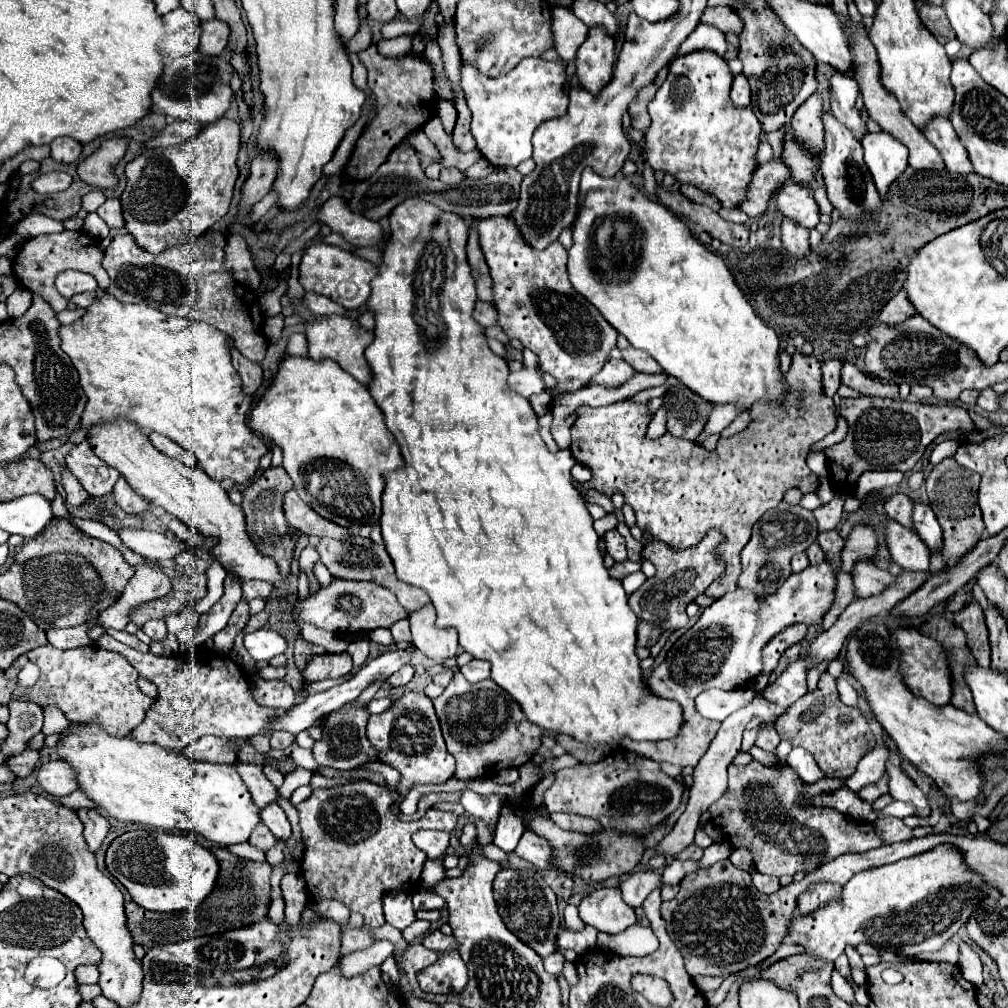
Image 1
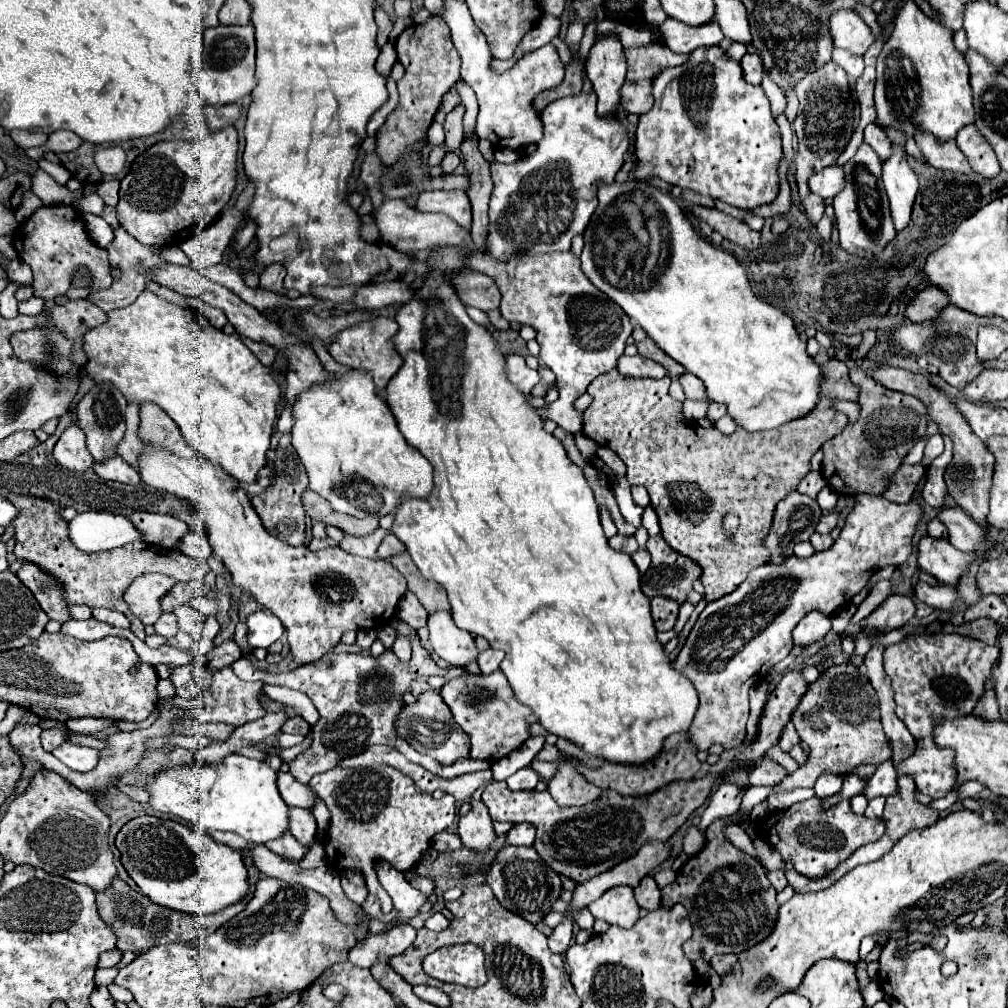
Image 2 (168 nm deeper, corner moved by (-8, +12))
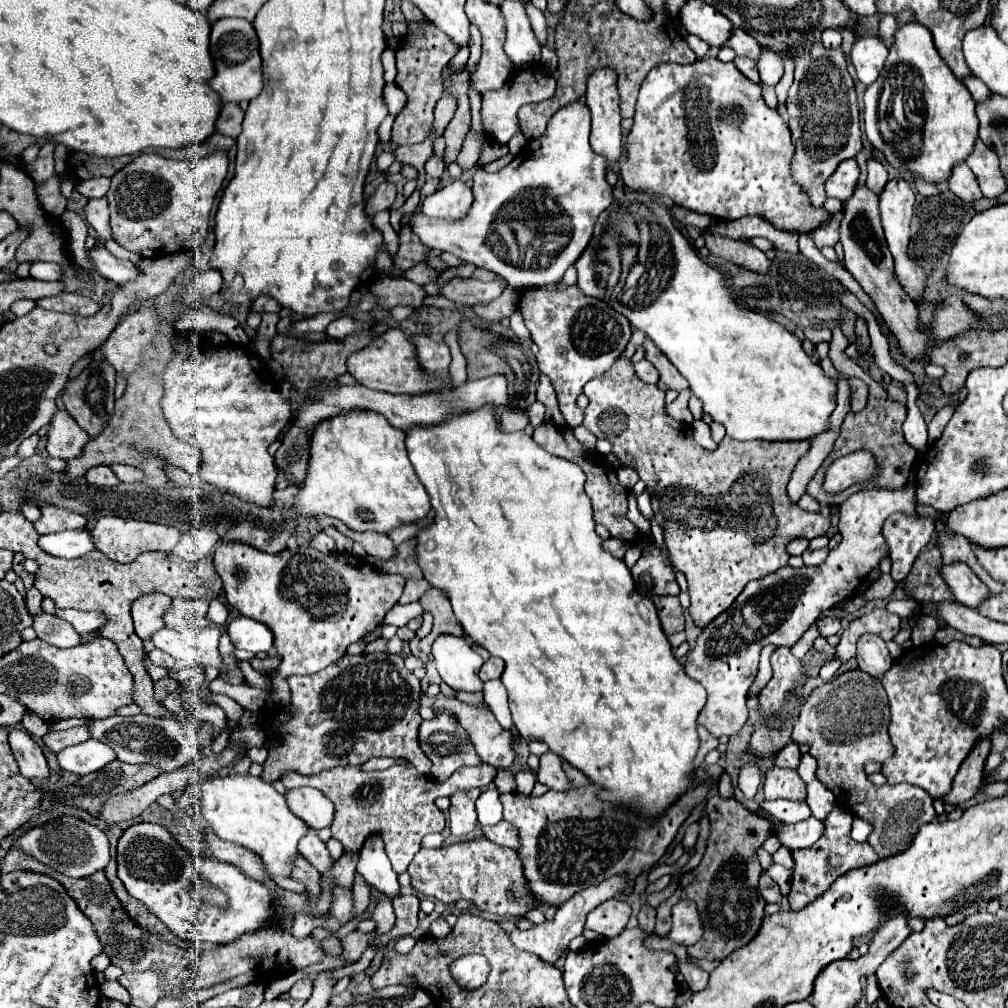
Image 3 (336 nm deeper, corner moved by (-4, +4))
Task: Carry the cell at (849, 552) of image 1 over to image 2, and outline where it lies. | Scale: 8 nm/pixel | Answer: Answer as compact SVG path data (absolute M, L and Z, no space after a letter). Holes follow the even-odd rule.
M855 496L855 508L847 516L839 538L829 550L815 552L809 558L791 556L791 560L785 560L781 566L763 564L759 568L753 568L739 588L705 606L695 626L691 628L679 656L673 662L673 668L693 682L701 698L699 710L689 730L689 742L697 750L709 750L713 744L721 744L723 750L729 752L745 740L745 724L749 716L747 692L759 680L759 674L763 680L771 666L789 656L789 650L793 648L791 632L797 622L811 610L819 610L825 616L831 616L837 608L845 606L859 590L867 586L875 570L883 566L905 564L911 554L911 540L921 514L923 510L917 502L893 504L883 496Z

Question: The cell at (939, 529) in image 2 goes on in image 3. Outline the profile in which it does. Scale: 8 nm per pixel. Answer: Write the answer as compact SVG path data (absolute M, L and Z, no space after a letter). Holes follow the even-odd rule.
M945 532L939 536L939 542L937 546L941 546L941 552L943 552L943 562L945 564L953 564L953 562L965 562L989 588L991 592L1003 592L1003 584L995 582L989 572L979 564L971 544L967 540L961 540L961 536L955 536L955 538L949 538Z

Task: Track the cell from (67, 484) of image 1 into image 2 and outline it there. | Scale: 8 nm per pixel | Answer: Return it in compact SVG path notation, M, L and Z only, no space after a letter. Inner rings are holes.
M69 426L61 434L61 438L53 448L53 456L63 468L75 472L89 472L93 470L93 462L95 462L87 452L85 436L79 430L79 426Z

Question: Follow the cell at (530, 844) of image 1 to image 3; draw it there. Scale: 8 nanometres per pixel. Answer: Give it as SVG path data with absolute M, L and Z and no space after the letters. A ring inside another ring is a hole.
M501 820L495 826L483 826L481 832L483 832L483 836L487 840L491 840L491 842L495 842L499 846L507 846L507 848L513 848L513 850L519 848L519 836L517 836L515 828L505 820Z

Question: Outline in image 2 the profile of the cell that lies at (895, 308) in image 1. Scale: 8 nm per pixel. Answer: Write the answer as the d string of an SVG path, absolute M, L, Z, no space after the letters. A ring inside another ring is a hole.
M927 286L923 290L917 290L909 300L905 308L905 318L911 322L923 322L933 320L935 314L939 314L941 308L947 306L947 296L939 292L935 286Z

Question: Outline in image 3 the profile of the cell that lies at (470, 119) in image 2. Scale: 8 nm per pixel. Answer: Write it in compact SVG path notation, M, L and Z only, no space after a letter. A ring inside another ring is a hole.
M473 132L467 134L465 144L463 144L463 148L461 148L461 152L459 152L457 160L455 160L455 162L461 166L463 172L471 170L471 168L477 164L477 158L479 158L479 152L481 152L481 144L483 144L483 142L485 142L485 140L477 138Z

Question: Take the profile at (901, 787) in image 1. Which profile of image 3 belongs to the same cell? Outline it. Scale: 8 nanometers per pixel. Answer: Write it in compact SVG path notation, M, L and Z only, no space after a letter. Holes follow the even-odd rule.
M863 634L857 642L857 662L859 670L869 672L875 678L883 678L883 674L891 668L893 658L889 656L887 644L875 634Z

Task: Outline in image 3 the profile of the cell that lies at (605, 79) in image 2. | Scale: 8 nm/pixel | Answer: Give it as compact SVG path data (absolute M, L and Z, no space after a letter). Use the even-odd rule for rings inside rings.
M609 68L595 70L587 82L587 108L591 112L591 148L603 156L607 162L617 164L623 158L621 146L621 114L619 114L619 94L617 94L617 80L615 72Z

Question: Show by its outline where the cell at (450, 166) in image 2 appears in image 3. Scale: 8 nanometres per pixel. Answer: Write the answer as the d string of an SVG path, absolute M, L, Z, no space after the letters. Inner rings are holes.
M435 154L429 156L429 160L425 162L425 172L427 172L427 176L431 176L431 178L441 178L443 170L445 170L443 158L439 158L439 156L435 156Z

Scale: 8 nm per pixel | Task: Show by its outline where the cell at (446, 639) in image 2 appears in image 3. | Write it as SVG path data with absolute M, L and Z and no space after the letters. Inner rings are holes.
M439 636L433 644L433 658L439 676L453 690L481 692L483 682L479 678L479 668L483 658L471 648L465 638Z

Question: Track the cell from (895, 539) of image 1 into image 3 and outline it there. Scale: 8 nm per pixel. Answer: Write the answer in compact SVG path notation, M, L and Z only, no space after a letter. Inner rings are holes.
M947 564L941 568L941 572L959 604L967 608L979 608L979 604L987 598L989 588L973 574L967 564Z

